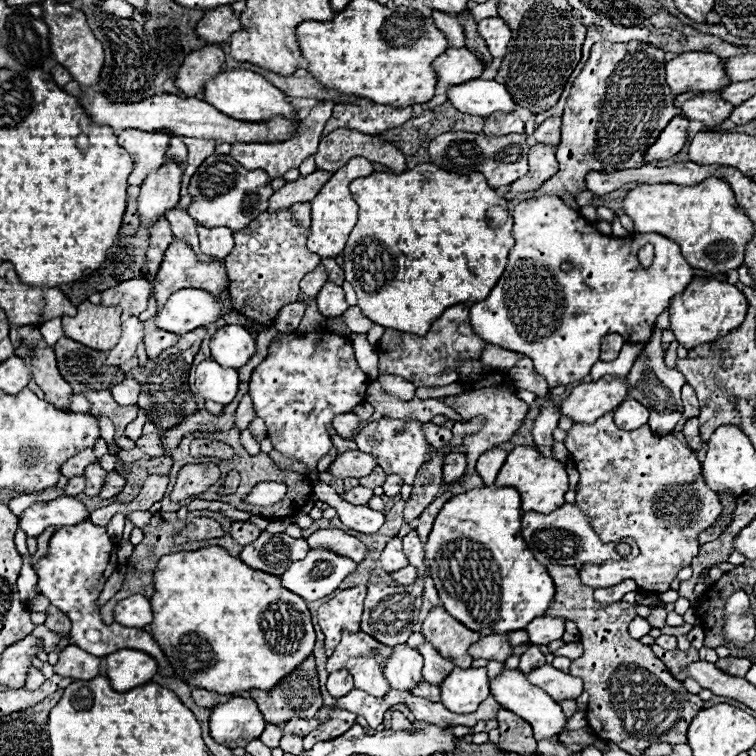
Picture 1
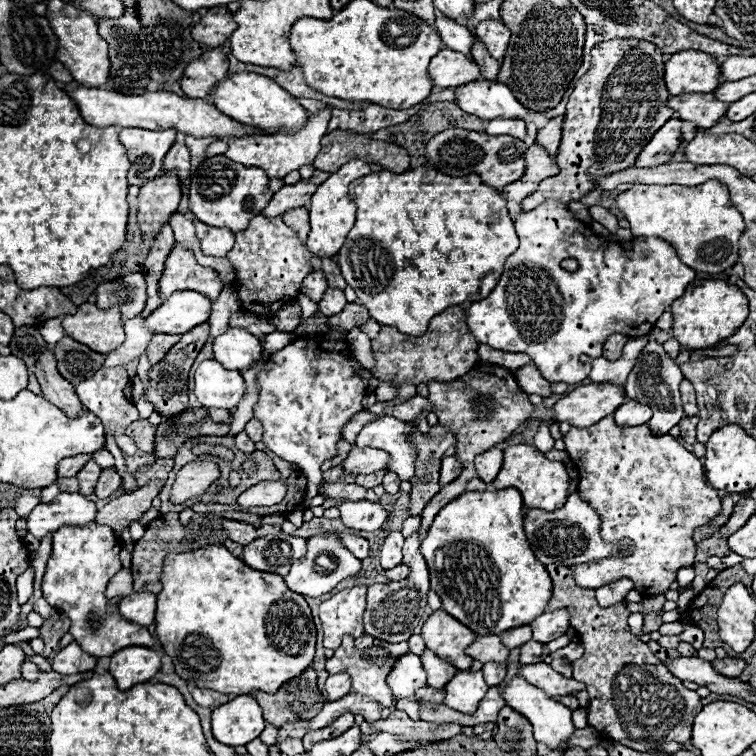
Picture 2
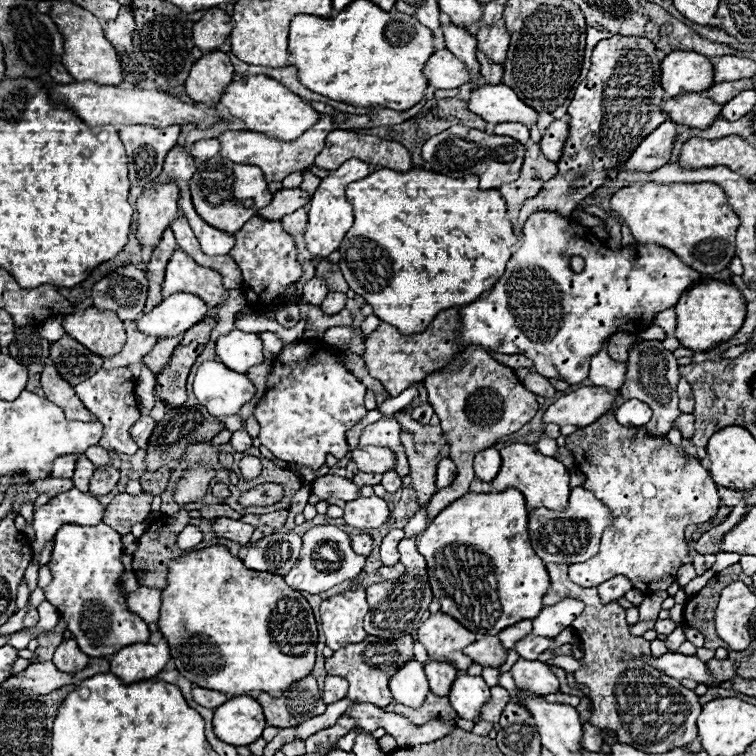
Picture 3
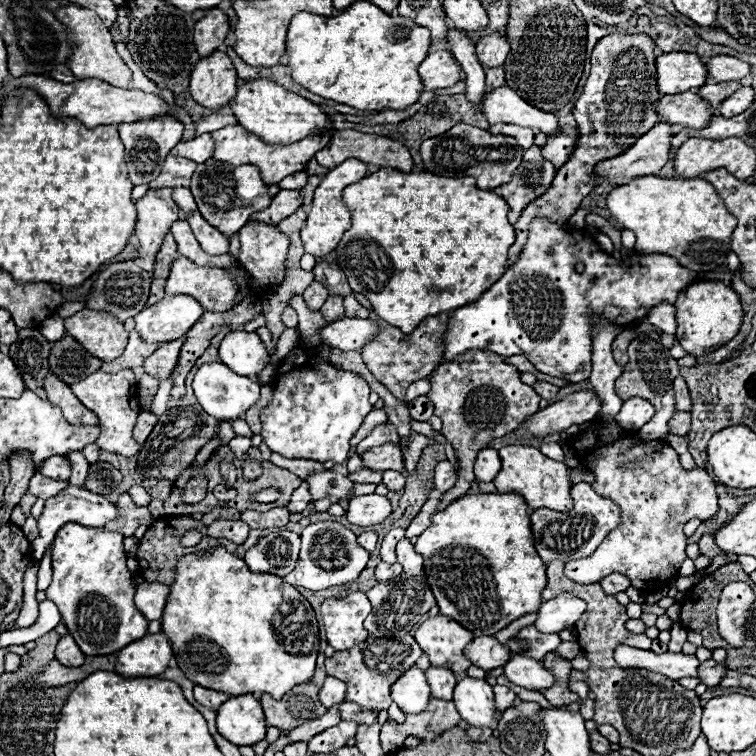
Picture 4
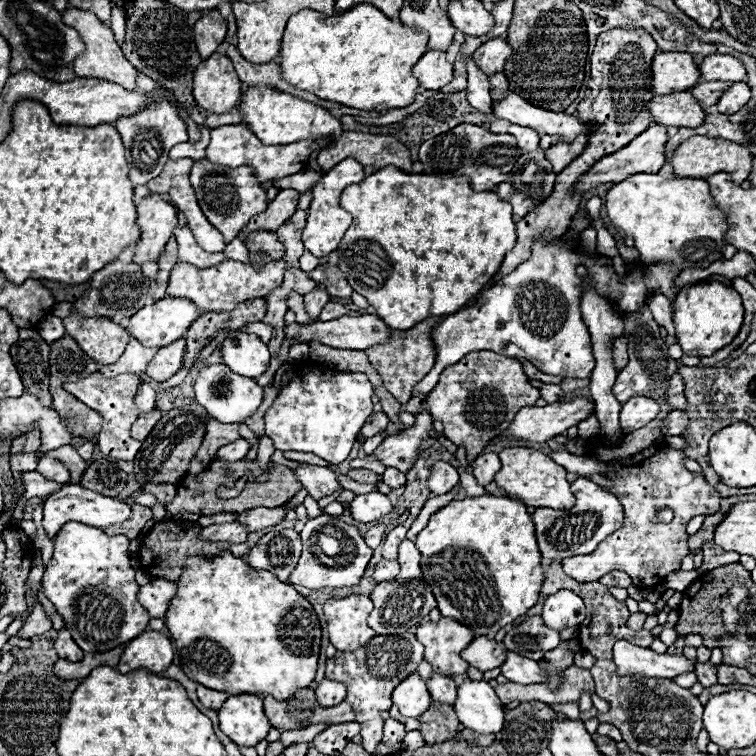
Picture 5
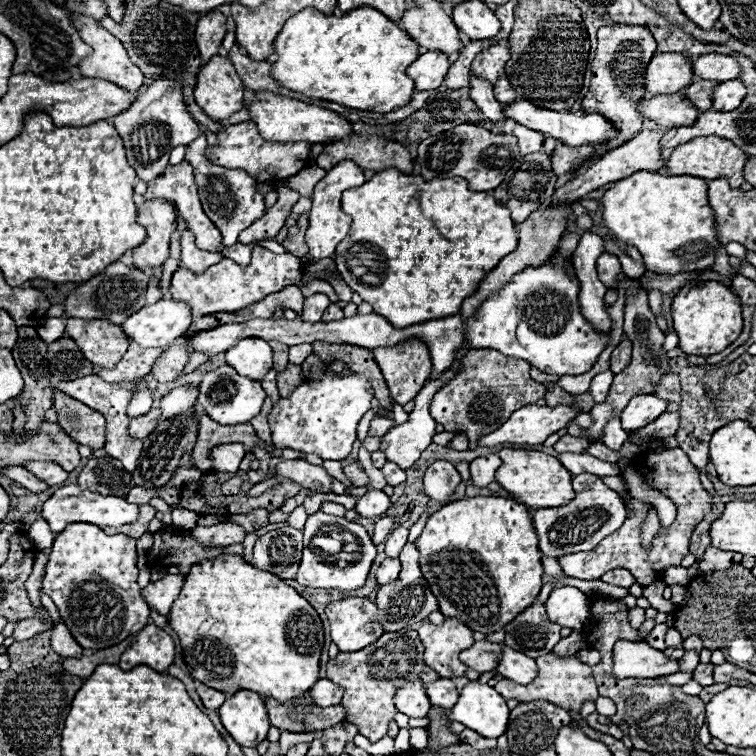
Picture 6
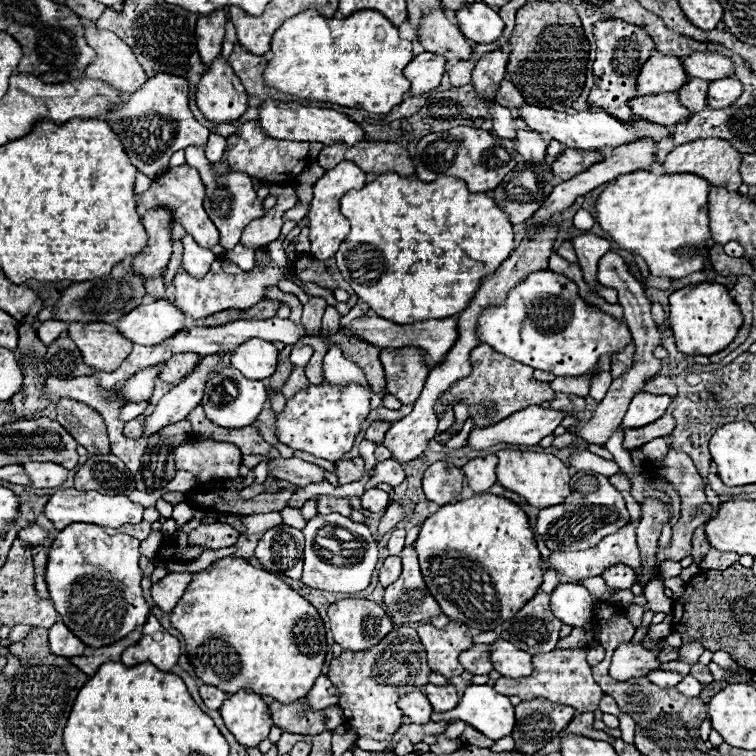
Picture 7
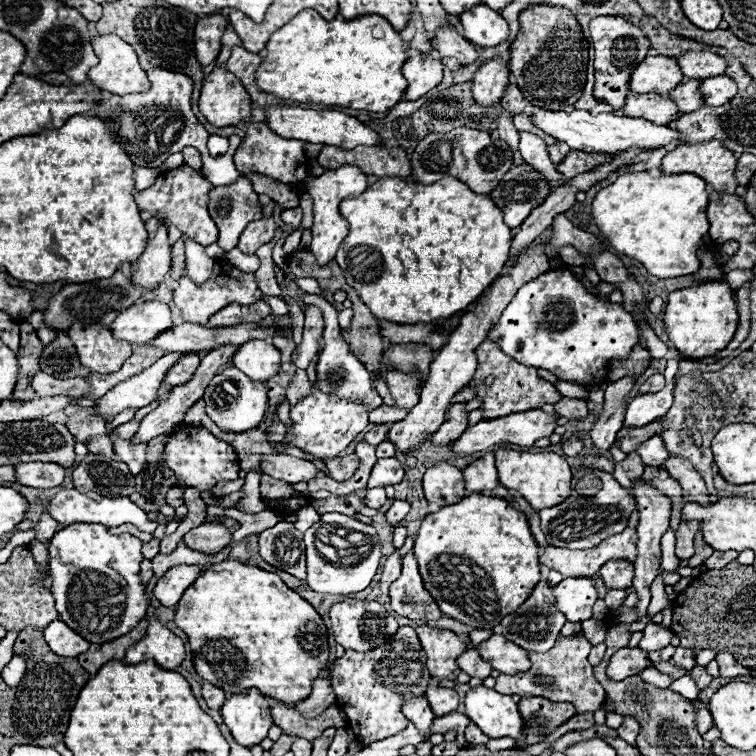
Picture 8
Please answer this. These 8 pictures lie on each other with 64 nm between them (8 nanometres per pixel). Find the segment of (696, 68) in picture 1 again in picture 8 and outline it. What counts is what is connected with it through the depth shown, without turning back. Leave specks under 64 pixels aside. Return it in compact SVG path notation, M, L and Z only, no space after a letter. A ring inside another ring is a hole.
M652 54L646 56L644 62L632 72L630 92L632 94L668 94L682 82L684 74L676 62L676 58Z

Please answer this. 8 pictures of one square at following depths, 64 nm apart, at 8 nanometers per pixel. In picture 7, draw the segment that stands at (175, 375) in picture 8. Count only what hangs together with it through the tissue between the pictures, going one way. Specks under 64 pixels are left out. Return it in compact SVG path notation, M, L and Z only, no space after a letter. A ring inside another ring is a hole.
M172 354L170 358L166 358L164 366L158 372L158 378L162 382L174 382L186 374L190 374L194 370L198 356L196 354Z

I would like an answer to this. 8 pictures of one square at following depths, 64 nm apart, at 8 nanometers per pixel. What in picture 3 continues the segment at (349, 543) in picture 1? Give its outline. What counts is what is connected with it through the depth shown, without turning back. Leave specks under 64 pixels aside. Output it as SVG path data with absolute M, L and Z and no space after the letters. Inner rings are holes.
M358 534L358 536L350 536L350 544L352 544L352 550L356 554L362 554L362 556L368 556L370 550L372 550L372 538L368 534Z

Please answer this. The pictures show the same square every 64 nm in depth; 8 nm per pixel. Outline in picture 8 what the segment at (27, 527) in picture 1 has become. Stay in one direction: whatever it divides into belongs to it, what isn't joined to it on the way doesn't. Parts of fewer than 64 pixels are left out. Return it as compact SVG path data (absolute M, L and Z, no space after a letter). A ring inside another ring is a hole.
M62 490L58 492L52 500L50 500L50 506L46 508L46 512L62 526L68 526L68 524L74 524L74 522L86 522L86 524L104 524L108 528L116 528L116 526L122 526L122 524L134 524L138 526L140 530L148 530L150 534L156 530L158 522L150 522L146 518L146 512L136 506L130 498L106 498L102 494L96 494L96 492L78 492L78 490Z

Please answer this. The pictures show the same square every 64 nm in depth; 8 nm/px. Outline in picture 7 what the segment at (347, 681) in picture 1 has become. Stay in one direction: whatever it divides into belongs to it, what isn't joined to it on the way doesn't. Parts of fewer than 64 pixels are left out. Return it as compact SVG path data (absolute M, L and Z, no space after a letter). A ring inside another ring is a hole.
M320 676L316 680L316 684L312 686L312 690L308 692L308 696L306 696L312 710L324 710L328 706L334 706L334 704L338 704L338 698L340 698L340 692L328 680L328 676Z

